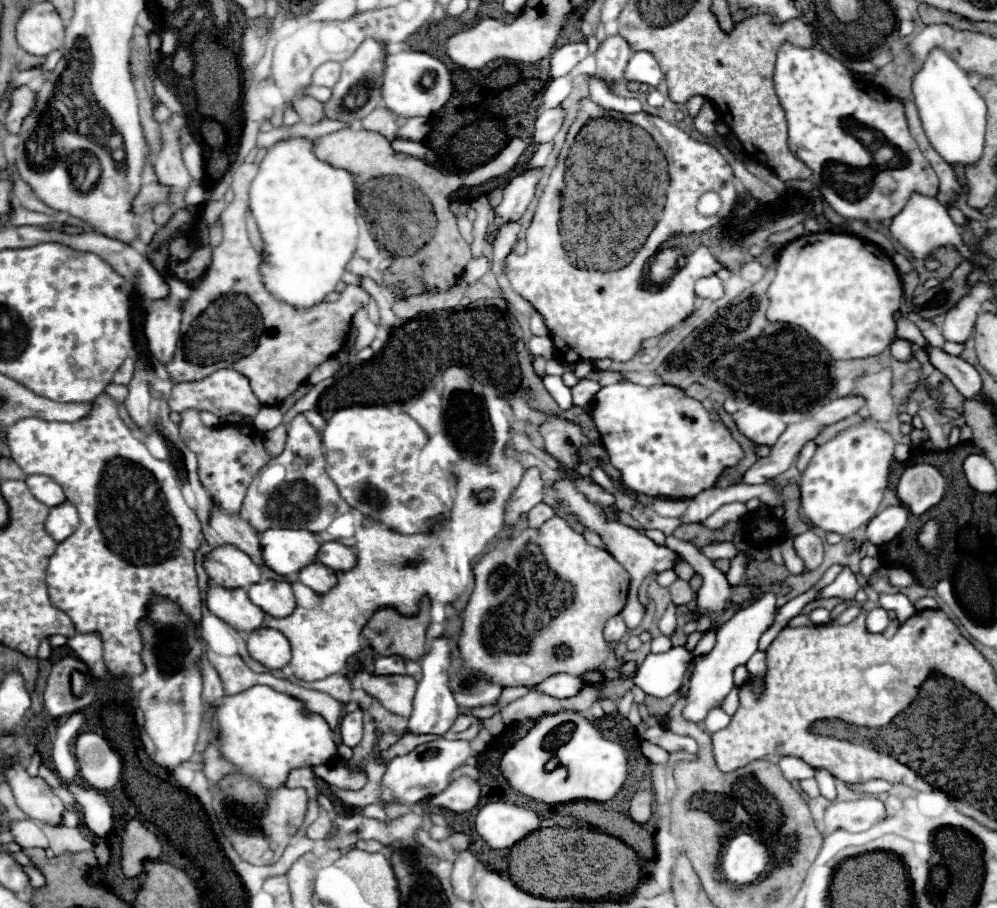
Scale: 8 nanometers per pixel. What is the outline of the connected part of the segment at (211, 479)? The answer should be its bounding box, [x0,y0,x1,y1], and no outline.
[181,410,271,514]

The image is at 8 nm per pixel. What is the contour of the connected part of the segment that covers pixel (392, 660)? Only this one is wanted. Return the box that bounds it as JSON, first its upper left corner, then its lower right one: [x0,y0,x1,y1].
[373,656,405,676]

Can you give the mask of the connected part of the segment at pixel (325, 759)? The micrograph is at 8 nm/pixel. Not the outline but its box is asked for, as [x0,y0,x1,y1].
[217,686,337,788]

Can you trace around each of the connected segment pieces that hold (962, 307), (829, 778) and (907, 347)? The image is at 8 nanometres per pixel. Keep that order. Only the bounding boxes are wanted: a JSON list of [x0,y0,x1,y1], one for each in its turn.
[[943,294,981,344],[815,769,836,797],[889,338,913,362]]

